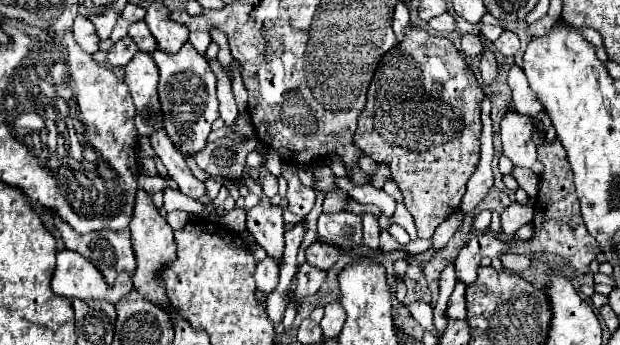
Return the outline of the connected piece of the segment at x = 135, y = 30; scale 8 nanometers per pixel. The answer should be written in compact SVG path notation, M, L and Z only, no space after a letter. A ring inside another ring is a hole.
M135 22L129 28L129 38L137 44L137 48L141 52L151 54L151 52L157 50L157 42L155 42L155 38L151 38L151 32L149 32L149 28L147 28L145 22Z

